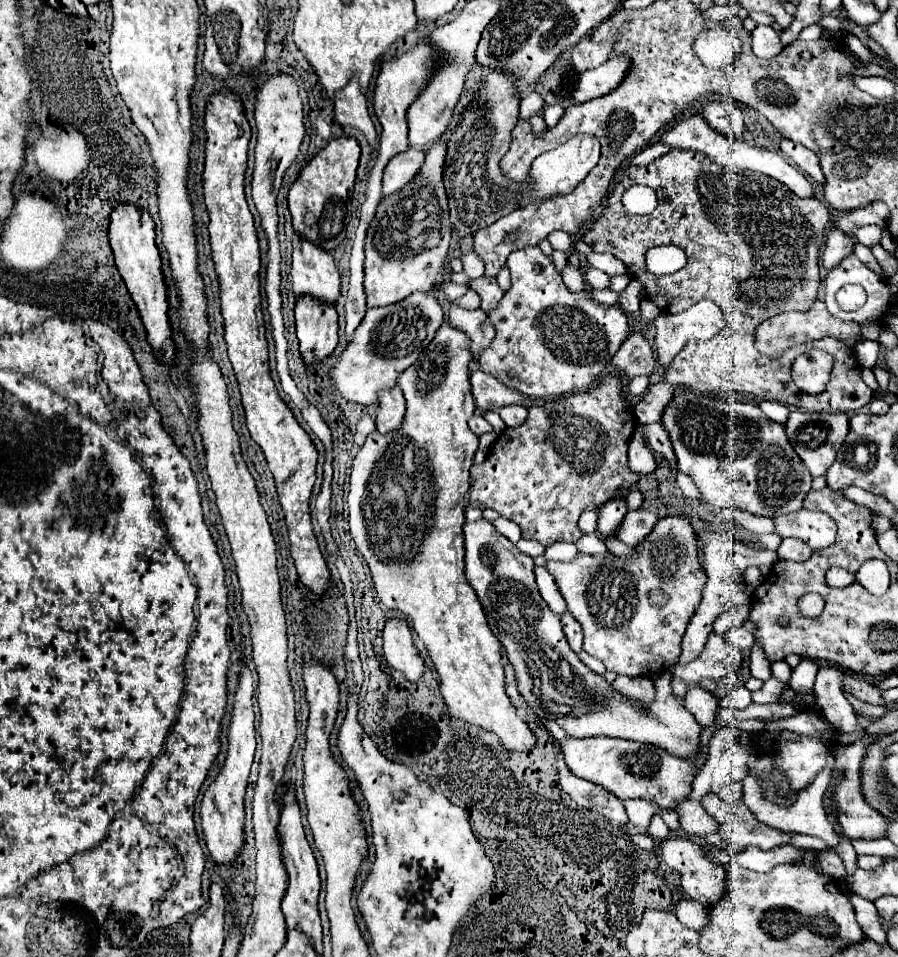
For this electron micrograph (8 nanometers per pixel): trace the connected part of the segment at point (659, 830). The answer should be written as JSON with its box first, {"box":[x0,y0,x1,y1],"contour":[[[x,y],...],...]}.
{"box":[647,816,669,840],"contour":[[[655,816],[655,820],[651,820],[651,826],[647,828],[647,832],[649,832],[649,836],[653,836],[655,840],[665,840],[665,838],[669,836],[669,828],[667,828],[667,824],[663,822],[661,816]]]}

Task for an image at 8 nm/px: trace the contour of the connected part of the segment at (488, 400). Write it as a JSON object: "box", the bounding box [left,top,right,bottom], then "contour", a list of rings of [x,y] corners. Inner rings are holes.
{"box":[469,370,535,410],"contour":[[[473,370],[469,374],[469,380],[471,380],[471,392],[475,396],[475,404],[481,410],[501,408],[505,404],[525,404],[525,406],[535,404],[533,400],[527,400],[527,396],[519,396],[519,392],[511,392],[509,388],[503,388],[499,380],[487,376],[485,372]]]}

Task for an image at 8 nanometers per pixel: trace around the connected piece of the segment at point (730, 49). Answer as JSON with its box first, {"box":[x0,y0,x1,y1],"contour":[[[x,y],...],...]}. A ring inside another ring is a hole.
{"box":[695,28,741,68],"contour":[[[715,28],[701,32],[695,40],[695,54],[707,68],[723,68],[741,52],[741,42],[733,30]]]}

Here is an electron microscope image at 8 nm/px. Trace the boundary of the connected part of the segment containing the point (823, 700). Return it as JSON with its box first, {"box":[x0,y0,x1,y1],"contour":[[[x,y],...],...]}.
{"box":[815,666,859,734],"contour":[[[821,666],[815,680],[815,712],[829,720],[839,732],[851,734],[859,730],[859,722],[853,714],[853,706],[847,702],[841,690],[843,670],[839,666]]]}

